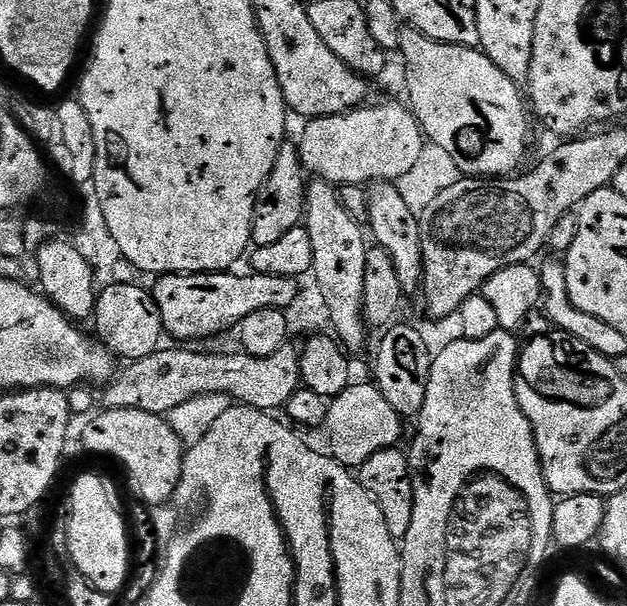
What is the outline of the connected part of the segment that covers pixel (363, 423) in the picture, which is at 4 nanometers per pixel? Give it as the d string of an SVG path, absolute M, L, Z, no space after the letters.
M353 382L328 404L326 432L328 431L328 443L332 446L330 454L343 467L359 469L366 460L374 457L374 453L401 442L400 423L402 417L396 412L394 405L390 405L386 397L382 397L375 382Z

